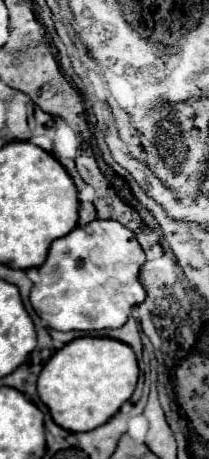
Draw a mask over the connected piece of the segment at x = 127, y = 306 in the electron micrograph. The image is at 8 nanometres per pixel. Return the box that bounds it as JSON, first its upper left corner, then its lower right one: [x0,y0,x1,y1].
[31,219,147,331]

